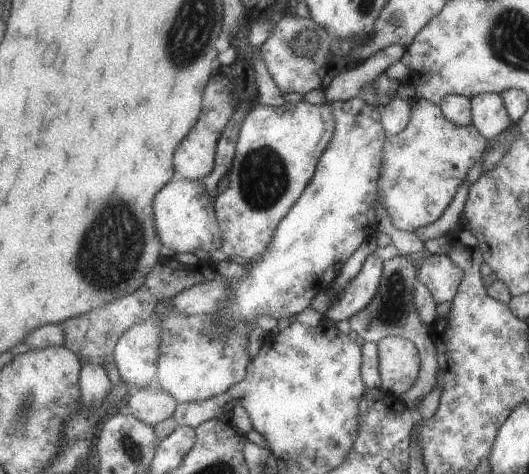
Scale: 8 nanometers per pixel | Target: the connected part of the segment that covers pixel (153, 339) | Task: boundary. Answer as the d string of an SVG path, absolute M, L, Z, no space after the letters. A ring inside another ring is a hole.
M157 315L131 327L120 339L114 354L121 380L131 386L131 394L145 389L157 378L159 366L159 334Z

